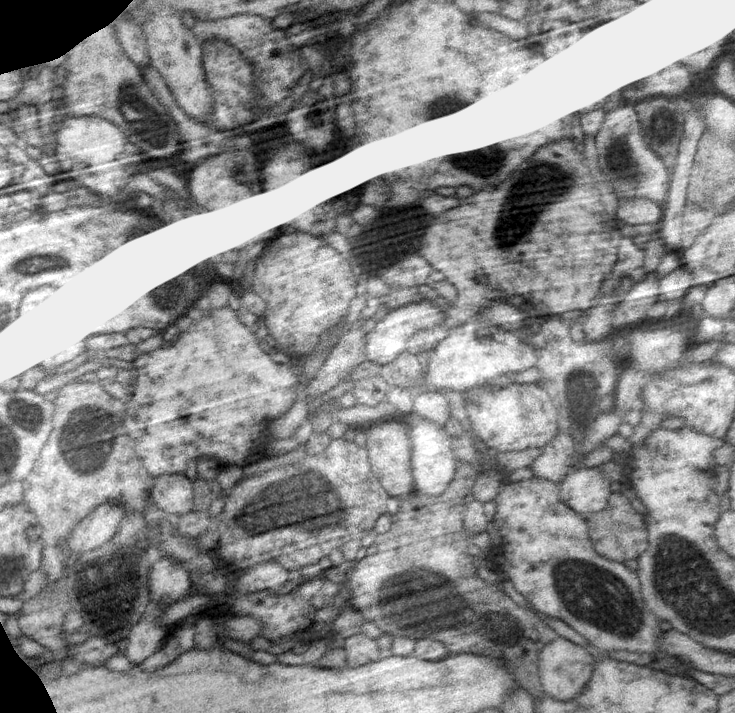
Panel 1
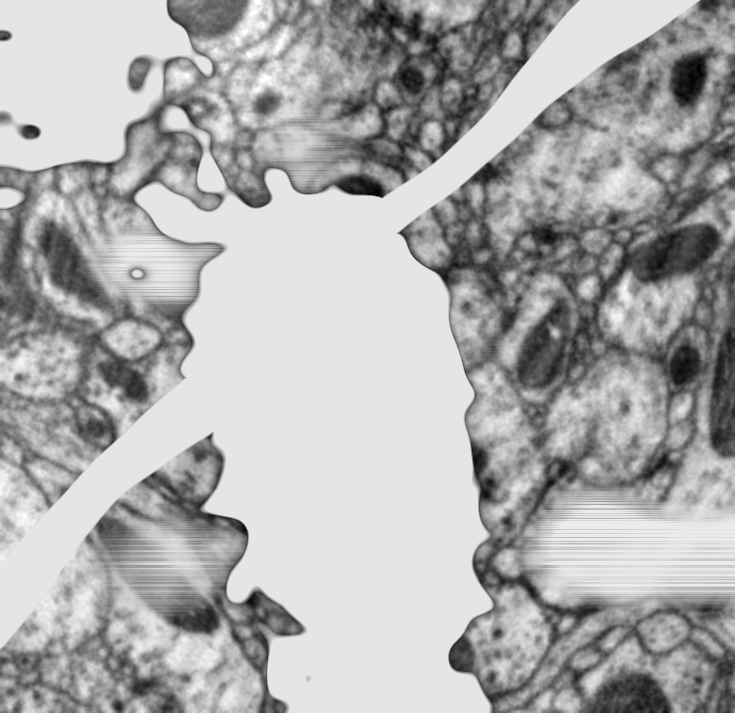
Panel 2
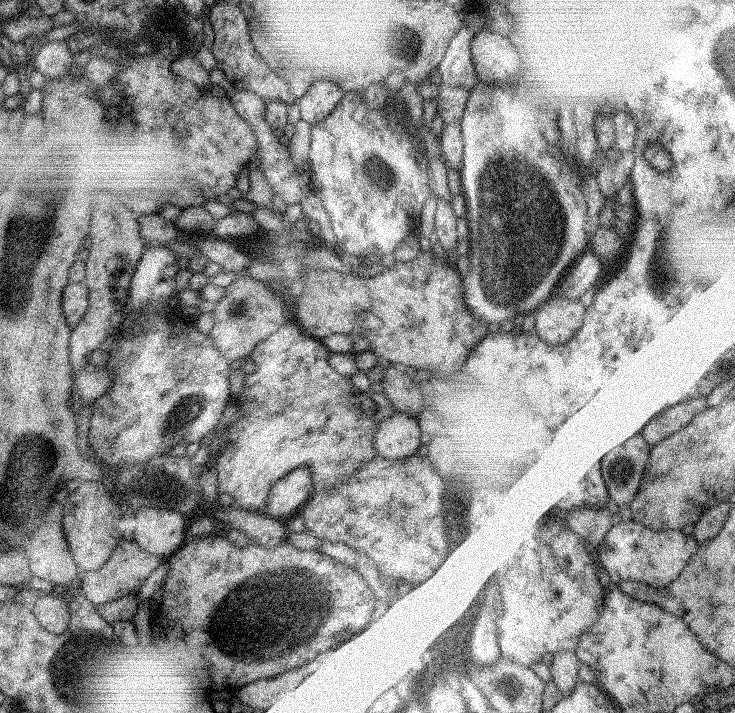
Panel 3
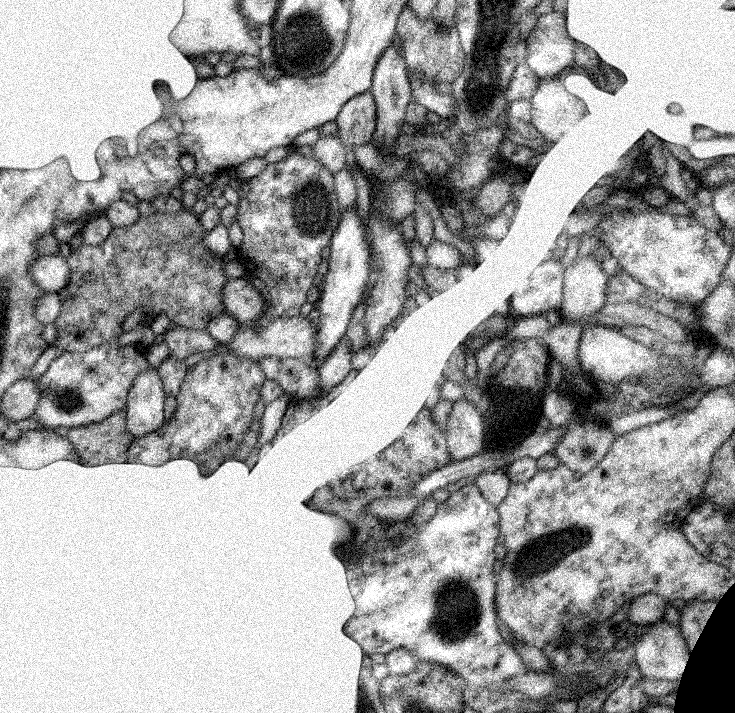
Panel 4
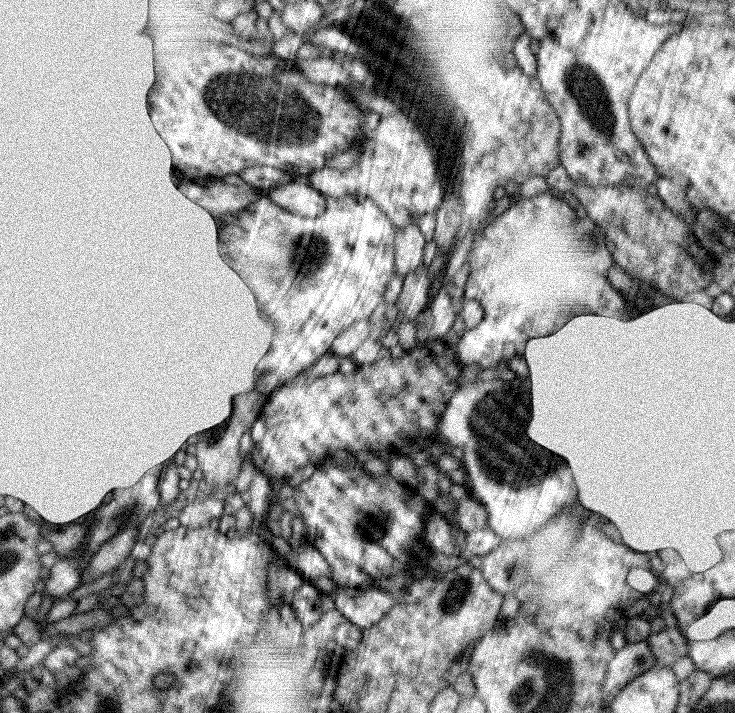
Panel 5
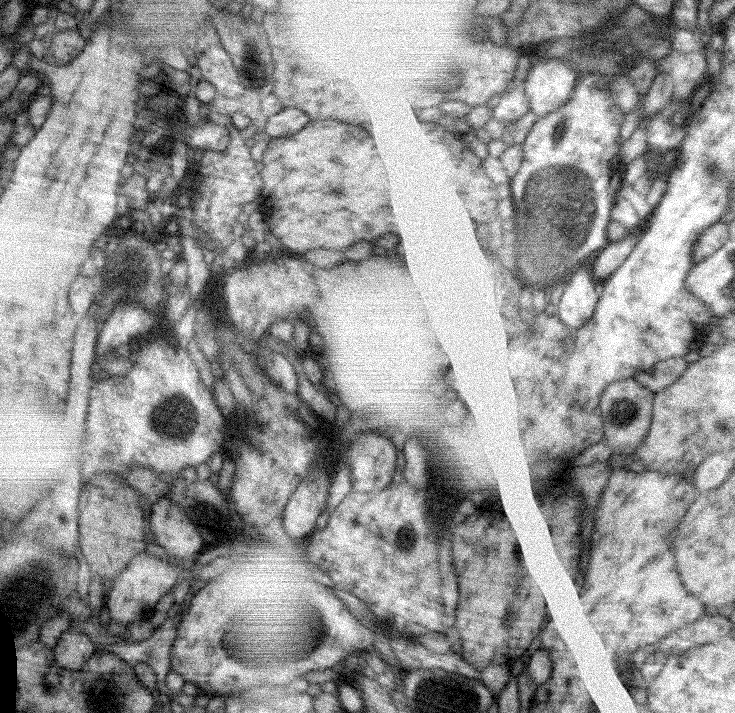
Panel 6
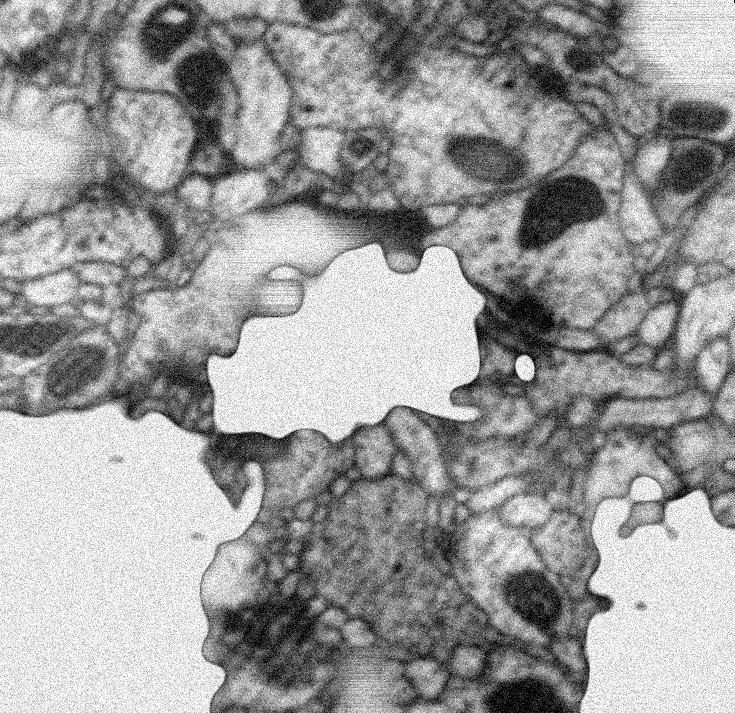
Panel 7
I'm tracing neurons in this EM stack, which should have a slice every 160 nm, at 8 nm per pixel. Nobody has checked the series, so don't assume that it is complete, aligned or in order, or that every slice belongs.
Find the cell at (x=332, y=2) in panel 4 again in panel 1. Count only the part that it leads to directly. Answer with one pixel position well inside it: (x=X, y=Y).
(x=167, y=581)

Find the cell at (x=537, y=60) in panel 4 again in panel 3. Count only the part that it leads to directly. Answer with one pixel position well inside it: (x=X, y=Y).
(x=495, y=58)

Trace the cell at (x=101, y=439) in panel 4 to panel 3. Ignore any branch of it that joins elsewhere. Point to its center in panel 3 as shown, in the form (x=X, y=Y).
(x=90, y=519)

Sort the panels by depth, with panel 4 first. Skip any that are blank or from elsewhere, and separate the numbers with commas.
4, 7, 1, 6, 3, 5, 2

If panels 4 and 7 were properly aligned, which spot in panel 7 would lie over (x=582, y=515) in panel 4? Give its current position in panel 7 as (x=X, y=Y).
(x=417, y=132)

